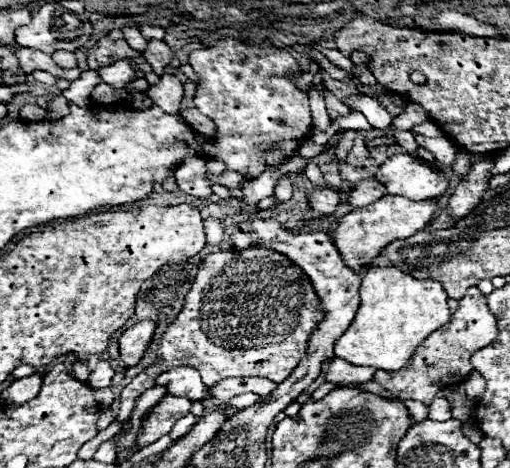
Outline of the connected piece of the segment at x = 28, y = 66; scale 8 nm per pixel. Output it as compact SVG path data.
M19 48L17 50L17 58L21 62L21 68L25 74L31 74L33 70L45 70L49 74L53 74L55 78L65 78L69 82L77 80L77 76L81 76L81 68L73 68L73 70L63 70L59 68L51 56L43 54L43 52L35 52L35 50L27 50L27 48Z

